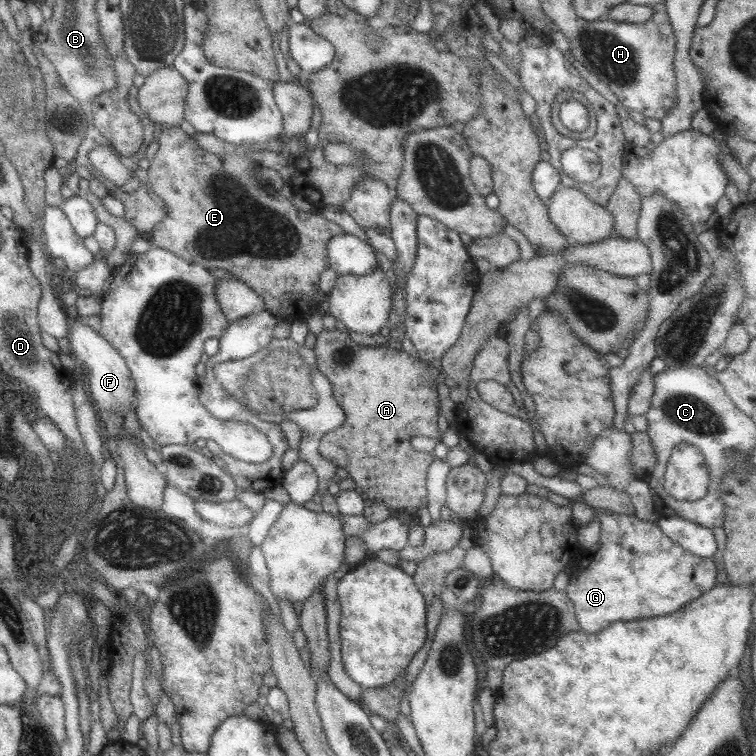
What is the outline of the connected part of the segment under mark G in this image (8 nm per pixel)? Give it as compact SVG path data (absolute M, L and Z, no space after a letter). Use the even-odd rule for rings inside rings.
M600 513L599 537L593 549L587 550L585 570L573 570L564 594L573 604L580 632L596 634L612 622L625 622L665 616L684 608L695 598L716 585L717 570L710 557L698 557L681 548L660 531L658 524L638 519L635 515Z

